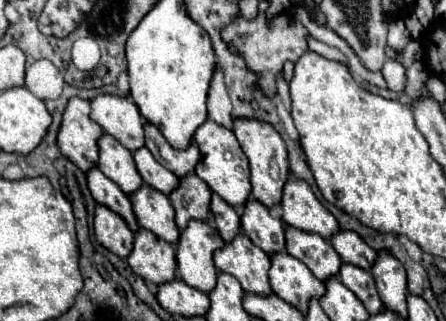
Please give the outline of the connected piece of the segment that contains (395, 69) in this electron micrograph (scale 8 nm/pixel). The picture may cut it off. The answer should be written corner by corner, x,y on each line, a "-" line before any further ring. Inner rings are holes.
388,60
382,68
382,74
388,82
388,88
394,90
394,92
402,92
404,90
404,82
406,82
406,76
404,76
404,66
394,62
394,60

